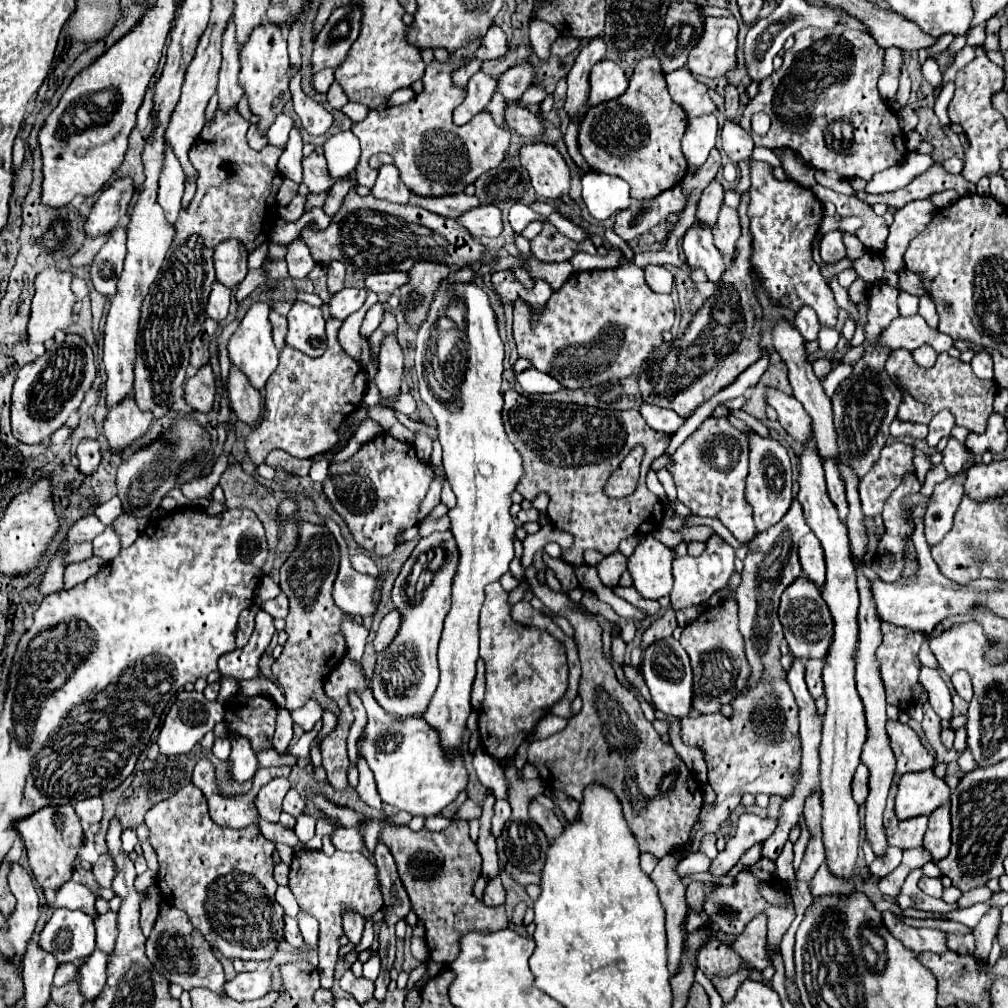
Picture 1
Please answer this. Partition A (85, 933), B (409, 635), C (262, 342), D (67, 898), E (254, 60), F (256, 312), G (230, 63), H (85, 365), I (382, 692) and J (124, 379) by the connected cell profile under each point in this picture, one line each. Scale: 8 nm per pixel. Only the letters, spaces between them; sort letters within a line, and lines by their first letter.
A
B I
C F
D
E
G
H
J

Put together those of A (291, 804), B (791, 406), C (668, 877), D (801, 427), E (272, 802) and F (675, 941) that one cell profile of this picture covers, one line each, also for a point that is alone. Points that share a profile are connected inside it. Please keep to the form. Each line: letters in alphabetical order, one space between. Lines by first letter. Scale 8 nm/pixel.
A
B D
C F
E

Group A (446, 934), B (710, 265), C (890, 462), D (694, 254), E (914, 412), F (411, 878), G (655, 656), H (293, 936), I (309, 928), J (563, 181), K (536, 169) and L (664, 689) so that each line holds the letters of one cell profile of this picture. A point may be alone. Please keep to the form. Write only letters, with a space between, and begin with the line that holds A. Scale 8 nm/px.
A F
B D
C
E
G L
H
I
J K

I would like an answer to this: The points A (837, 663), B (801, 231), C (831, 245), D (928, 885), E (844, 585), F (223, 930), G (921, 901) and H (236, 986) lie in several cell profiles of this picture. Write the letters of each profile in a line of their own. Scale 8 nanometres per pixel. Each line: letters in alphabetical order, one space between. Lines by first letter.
A E
B
C
D
F
G
H

